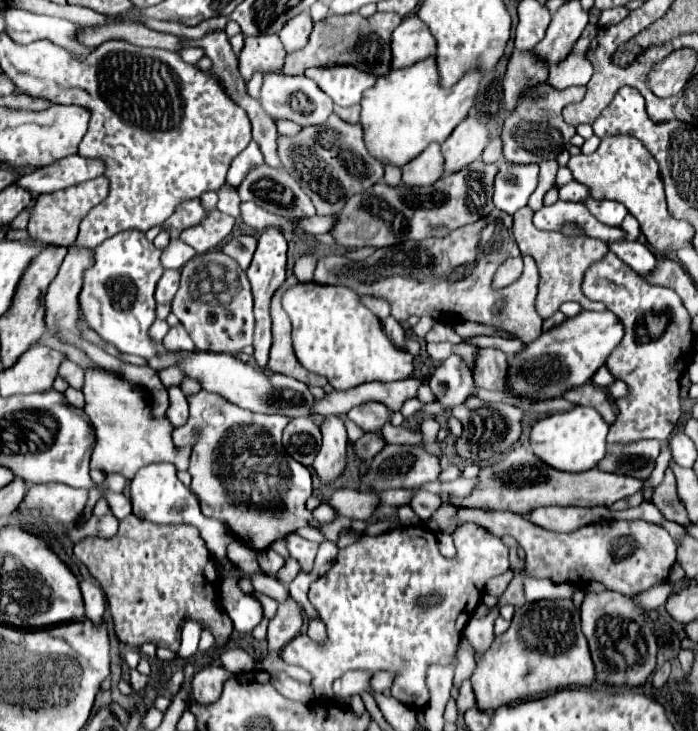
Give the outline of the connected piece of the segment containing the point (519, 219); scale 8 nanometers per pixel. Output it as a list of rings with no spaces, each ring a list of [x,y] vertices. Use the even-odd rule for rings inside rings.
[[[528,205],[518,209],[514,213],[512,231],[514,231],[514,239],[520,247],[520,251],[524,255],[534,257],[536,267],[540,271],[540,285],[538,285],[538,297],[536,297],[536,309],[538,309],[540,317],[542,319],[550,317],[552,313],[558,311],[558,307],[564,301],[576,301],[586,311],[606,311],[606,307],[602,303],[596,303],[596,301],[582,297],[580,283],[582,283],[584,271],[590,267],[592,261],[602,259],[602,253],[606,253],[608,245],[602,245],[602,241],[594,241],[588,237],[566,237],[560,233],[542,233],[534,227],[532,215],[534,215],[534,211]]]

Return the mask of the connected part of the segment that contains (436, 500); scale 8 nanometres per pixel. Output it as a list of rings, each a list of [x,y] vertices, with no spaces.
[[[418,489],[418,491],[414,493],[414,497],[410,499],[410,507],[414,509],[414,513],[416,513],[422,521],[430,519],[430,515],[432,515],[440,505],[442,505],[442,499],[440,499],[438,495],[434,495],[434,493],[428,493],[426,489]]]

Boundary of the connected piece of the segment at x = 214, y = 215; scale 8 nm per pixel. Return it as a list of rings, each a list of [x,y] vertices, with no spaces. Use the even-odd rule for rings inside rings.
[[[216,191],[202,193],[200,201],[206,211],[206,218],[199,225],[182,231],[180,239],[192,245],[198,253],[204,253],[208,249],[220,247],[220,243],[230,235],[234,227],[234,217],[218,211]]]

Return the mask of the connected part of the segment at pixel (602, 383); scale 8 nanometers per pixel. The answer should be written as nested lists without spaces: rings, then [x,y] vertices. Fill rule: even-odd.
[[[605,365],[598,369],[592,377],[594,384],[602,388],[608,387],[608,385],[615,380],[616,378],[610,373],[610,371],[608,371]]]

